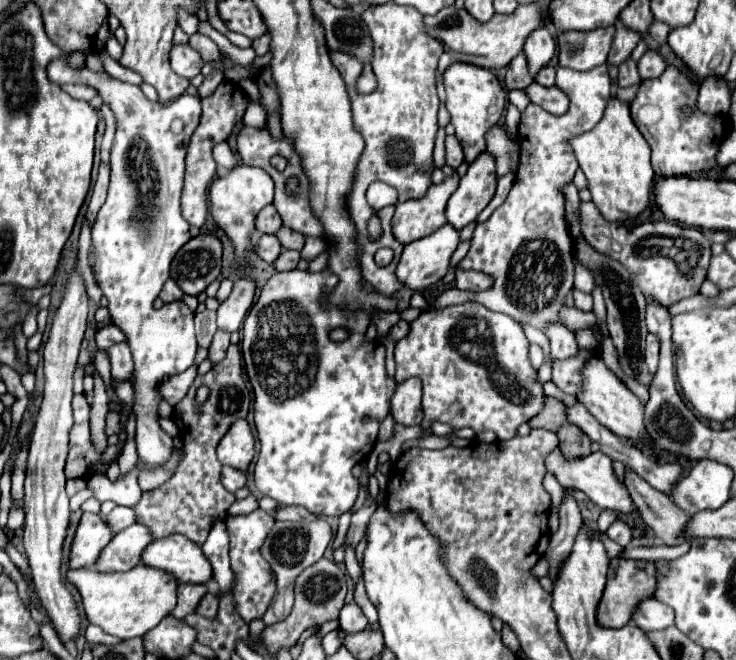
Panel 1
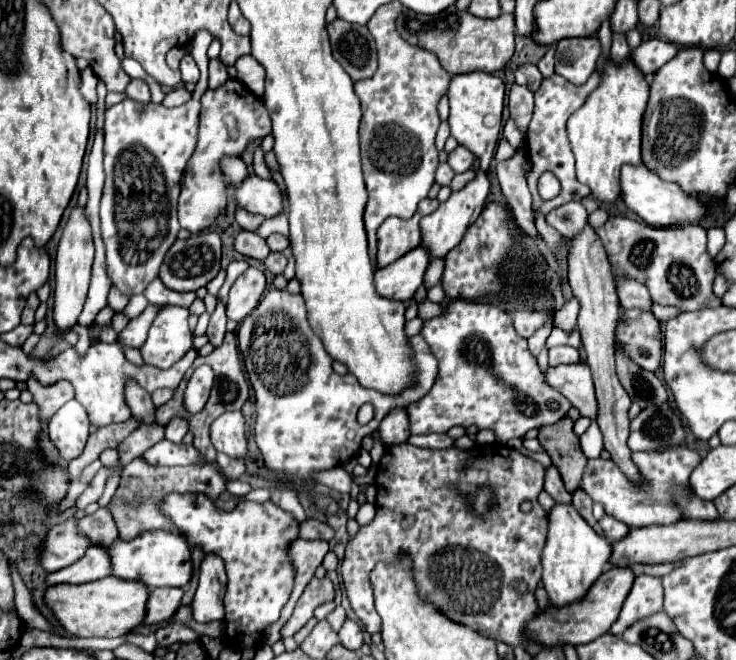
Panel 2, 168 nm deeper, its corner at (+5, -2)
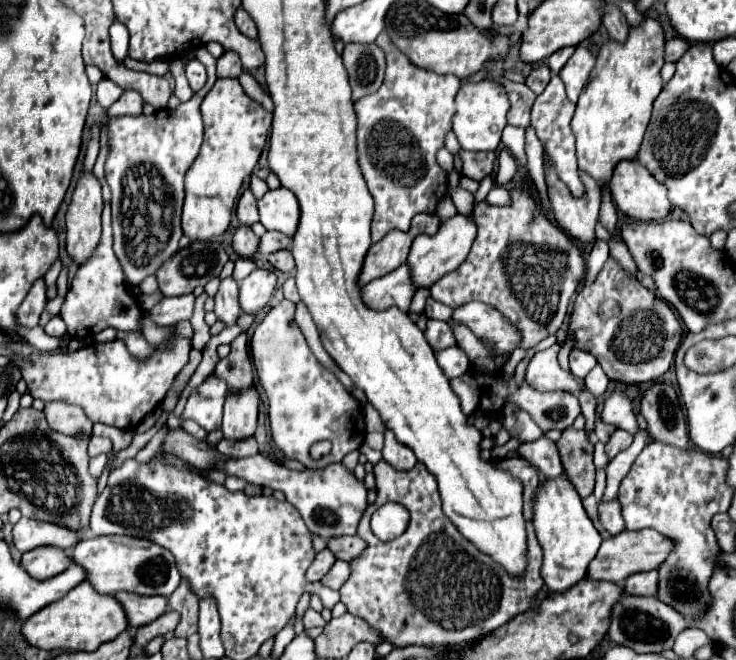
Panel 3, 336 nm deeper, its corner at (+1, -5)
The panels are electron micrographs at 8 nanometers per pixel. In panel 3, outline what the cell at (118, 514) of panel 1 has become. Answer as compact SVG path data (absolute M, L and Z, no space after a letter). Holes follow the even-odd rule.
M23 517L13 527L13 545L21 553L43 545L71 549L71 545L75 545L75 541L79 539L81 533L71 533L69 529L59 529L59 525L47 525L43 521L31 521L27 517Z

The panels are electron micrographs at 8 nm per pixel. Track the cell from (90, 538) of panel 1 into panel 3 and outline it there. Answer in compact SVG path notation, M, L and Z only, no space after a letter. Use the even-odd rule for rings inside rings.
M37 547L37 549L23 553L21 565L33 579L45 581L45 579L59 575L63 569L67 569L71 561L67 561L67 553L63 549Z

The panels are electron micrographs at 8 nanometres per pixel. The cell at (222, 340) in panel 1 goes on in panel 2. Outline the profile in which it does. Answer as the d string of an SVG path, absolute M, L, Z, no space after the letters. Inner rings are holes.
M217 302L217 308L215 308L215 312L211 314L211 322L209 322L209 328L207 328L209 344L213 344L215 348L221 346L221 342L223 342L225 324L227 324L227 318L225 318L225 304L223 304L223 302Z

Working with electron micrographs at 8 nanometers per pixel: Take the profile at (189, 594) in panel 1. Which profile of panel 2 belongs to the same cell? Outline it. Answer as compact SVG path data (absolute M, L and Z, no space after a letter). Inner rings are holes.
M153 588L151 598L147 602L147 614L145 614L145 624L155 626L169 622L177 608L181 606L183 598L183 588Z

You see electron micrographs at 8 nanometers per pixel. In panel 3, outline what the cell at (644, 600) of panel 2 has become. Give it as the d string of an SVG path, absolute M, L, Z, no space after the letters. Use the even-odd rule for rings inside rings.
M655 571L633 573L623 581L623 589L631 595L655 595L655 581L657 581Z

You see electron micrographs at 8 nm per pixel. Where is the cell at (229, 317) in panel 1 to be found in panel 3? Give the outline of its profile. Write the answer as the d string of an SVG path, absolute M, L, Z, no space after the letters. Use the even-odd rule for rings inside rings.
M257 267L249 277L239 281L241 309L247 313L261 311L269 303L275 289L277 289L277 275L269 269Z

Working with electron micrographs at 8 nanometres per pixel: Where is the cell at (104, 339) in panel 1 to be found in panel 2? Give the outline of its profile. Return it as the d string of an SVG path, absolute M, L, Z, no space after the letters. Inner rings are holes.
M147 306L141 316L133 318L133 320L119 332L117 342L119 342L121 346L139 348L139 346L145 342L145 338L147 338L147 330L149 330L149 326L151 326L151 322L153 322L157 310L159 310L157 306Z

